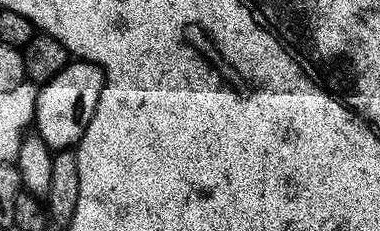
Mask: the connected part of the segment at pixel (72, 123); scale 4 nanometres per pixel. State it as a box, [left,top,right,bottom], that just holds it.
[33,60,103,151]

